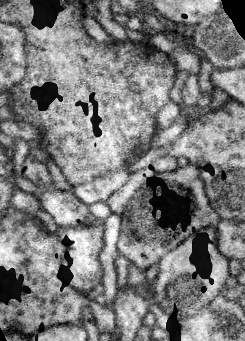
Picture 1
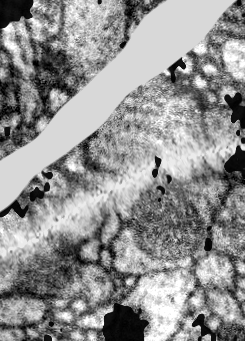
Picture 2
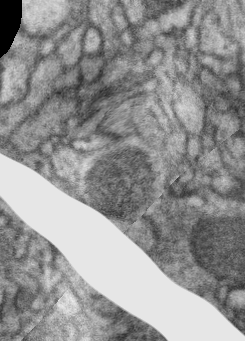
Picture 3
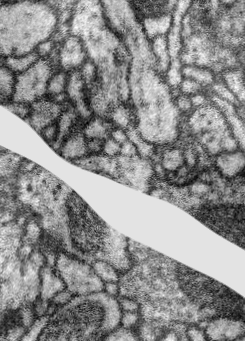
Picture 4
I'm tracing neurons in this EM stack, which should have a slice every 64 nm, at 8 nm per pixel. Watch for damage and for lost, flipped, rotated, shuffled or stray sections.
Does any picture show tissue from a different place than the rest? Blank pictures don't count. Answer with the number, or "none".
none

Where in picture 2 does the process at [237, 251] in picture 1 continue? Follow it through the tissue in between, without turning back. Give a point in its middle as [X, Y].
[215, 271]

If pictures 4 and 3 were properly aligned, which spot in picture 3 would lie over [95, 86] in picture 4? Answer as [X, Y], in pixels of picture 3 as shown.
[115, 74]

